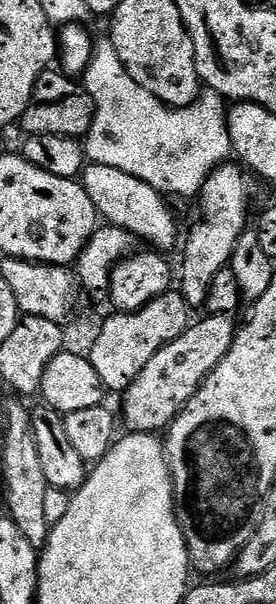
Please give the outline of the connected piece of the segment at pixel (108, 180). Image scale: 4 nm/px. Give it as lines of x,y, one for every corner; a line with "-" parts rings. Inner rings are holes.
90,163
82,170
80,180
105,224
128,231
139,242
147,241
154,249
170,249
177,241
179,244
178,221
167,198
156,187
144,183
144,179
136,179
136,175
128,175
116,167

